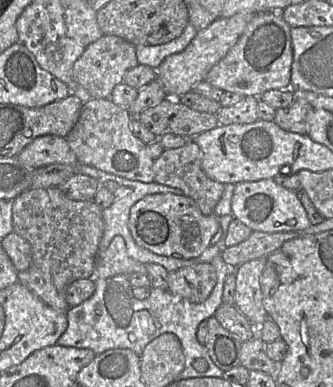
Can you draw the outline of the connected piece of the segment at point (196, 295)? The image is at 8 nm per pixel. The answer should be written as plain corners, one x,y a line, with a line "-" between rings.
204,262
168,272
167,291
192,303
202,303
210,296
216,283
214,266

